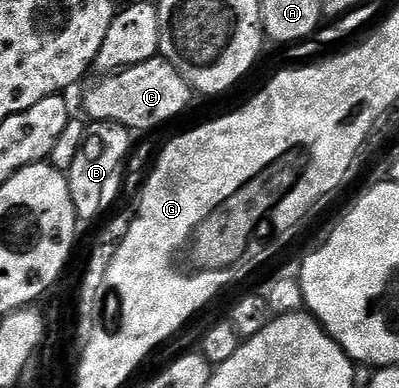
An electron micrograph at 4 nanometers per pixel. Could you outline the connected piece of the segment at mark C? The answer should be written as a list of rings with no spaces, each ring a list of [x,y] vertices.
[[[158,55],[127,68],[120,69],[110,75],[98,78],[100,81],[83,97],[83,109],[91,121],[112,121],[123,125],[126,129],[155,129],[174,117],[179,117],[187,109],[193,98],[193,90],[183,76]]]

